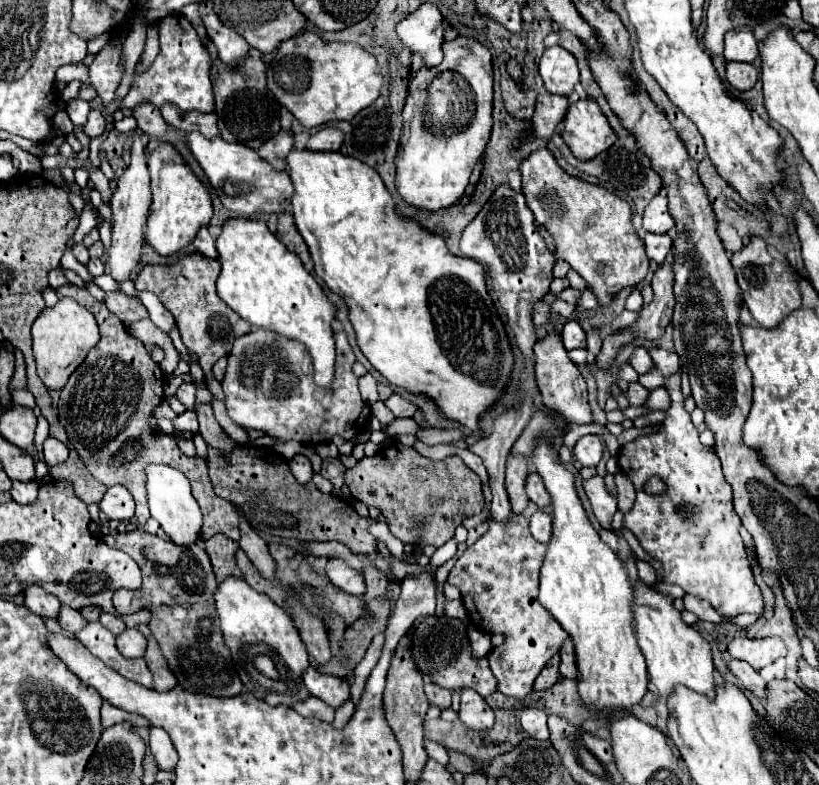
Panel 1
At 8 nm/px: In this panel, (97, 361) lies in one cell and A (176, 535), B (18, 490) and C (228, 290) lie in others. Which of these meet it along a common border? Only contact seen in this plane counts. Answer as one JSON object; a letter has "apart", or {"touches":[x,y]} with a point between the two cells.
{"A":{"touches":[190,489]},"B":"apart","C":"apart"}

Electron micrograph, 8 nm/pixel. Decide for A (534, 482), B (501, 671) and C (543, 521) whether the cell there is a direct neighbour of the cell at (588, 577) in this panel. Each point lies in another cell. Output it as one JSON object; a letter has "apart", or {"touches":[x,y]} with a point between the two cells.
{"A":{"touches":[544,486]},"B":{"touches":[539,599]},"C":{"touches":[552,528]}}

